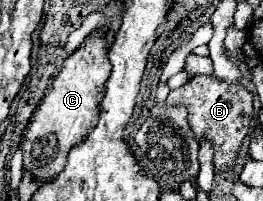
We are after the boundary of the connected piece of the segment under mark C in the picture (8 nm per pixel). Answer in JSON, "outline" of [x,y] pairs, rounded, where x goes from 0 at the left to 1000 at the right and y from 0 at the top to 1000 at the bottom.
{"outline":[[[342,169],[281,269],[266,269],[205,388],[190,458],[152,507],[129,557],[106,647],[91,667],[84,756],[91,756],[91,846],[122,856],[152,905],[198,896],[251,816],[251,776],[274,726],[312,706],[312,687],[342,657],[350,607],[365,597],[373,507],[388,488],[395,408],[418,378],[418,299],[411,299],[411,189],[403,169]]]}

